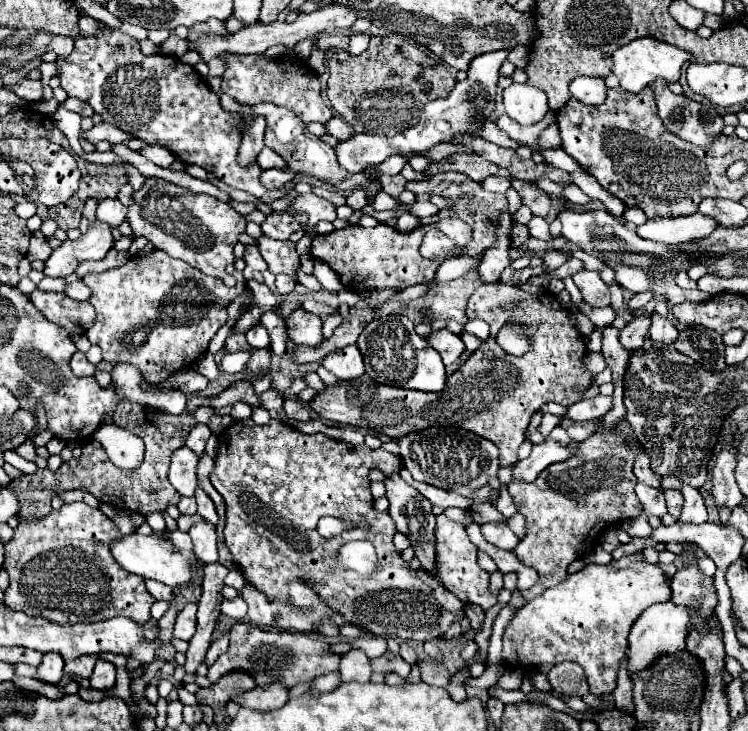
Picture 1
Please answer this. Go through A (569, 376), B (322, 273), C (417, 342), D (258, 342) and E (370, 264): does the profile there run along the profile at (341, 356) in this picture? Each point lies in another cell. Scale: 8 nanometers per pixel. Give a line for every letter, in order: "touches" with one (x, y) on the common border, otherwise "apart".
A: touches (352, 378)
B: apart
C: touches (361, 356)
D: apart
E: apart

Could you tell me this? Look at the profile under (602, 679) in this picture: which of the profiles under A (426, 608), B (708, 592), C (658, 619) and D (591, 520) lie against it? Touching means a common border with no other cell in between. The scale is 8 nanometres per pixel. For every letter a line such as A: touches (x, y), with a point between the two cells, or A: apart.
A: apart
B: touches (670, 590)
C: touches (637, 619)
D: touches (547, 588)

